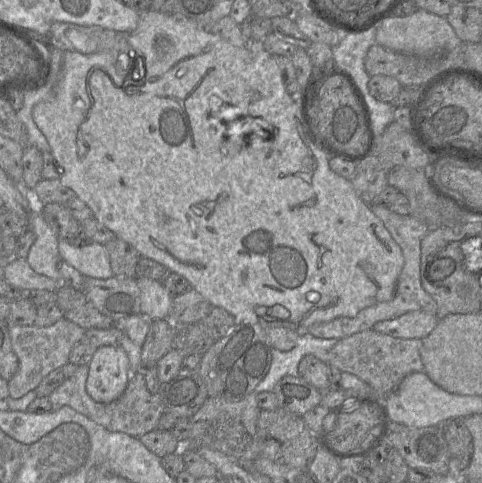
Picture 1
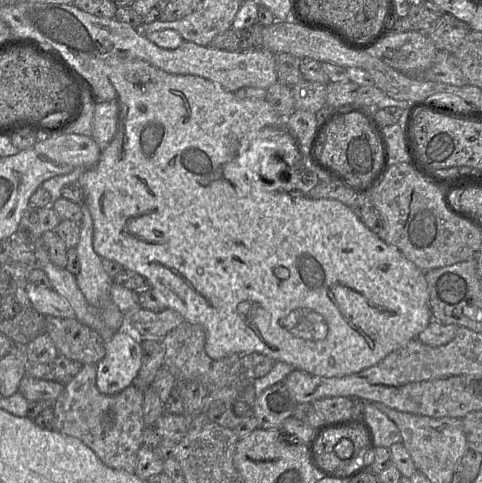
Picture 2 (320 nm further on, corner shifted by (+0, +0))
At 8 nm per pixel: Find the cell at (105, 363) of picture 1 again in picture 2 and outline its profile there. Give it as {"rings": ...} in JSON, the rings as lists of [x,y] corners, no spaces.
{"rings":[[[116,331],[105,341],[105,355],[96,364],[96,384],[103,394],[117,394],[133,385],[142,362],[140,338],[132,331]]]}

